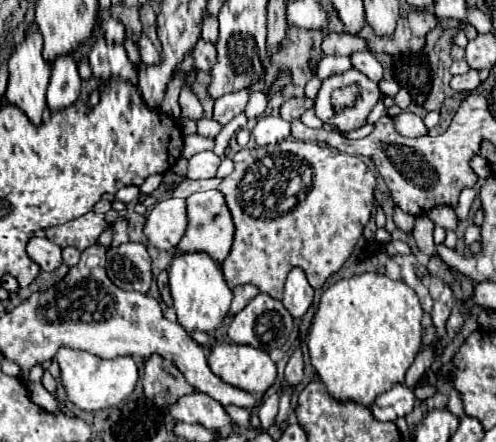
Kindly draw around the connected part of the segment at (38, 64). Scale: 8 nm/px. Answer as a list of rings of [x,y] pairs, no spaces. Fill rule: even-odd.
[[[36,27],[28,33],[26,41],[12,53],[8,61],[8,69],[10,69],[10,79],[8,79],[8,89],[6,89],[8,103],[14,103],[18,109],[26,113],[26,117],[34,125],[38,125],[42,121],[42,111],[46,107],[46,85],[50,79],[52,65],[44,61],[42,57],[42,35],[38,33]]]

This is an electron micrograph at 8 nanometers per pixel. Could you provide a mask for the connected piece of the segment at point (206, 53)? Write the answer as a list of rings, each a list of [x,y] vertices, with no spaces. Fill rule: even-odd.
[[[200,39],[194,47],[194,67],[200,71],[210,71],[214,63],[216,63],[216,47]]]

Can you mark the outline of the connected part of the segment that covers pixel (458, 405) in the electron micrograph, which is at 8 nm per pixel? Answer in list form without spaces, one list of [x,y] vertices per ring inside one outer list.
[[[450,389],[450,391],[448,391],[448,395],[450,395],[448,409],[450,409],[454,415],[458,415],[458,417],[462,419],[462,417],[464,417],[464,409],[462,409],[462,399],[460,399],[458,391],[456,391],[456,389]]]

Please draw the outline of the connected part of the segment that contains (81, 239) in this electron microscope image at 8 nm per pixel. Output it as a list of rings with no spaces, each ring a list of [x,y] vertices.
[[[90,211],[78,219],[72,219],[70,223],[46,229],[46,237],[60,247],[72,245],[72,247],[84,251],[86,247],[90,247],[98,241],[100,233],[106,227],[108,227],[108,223],[104,221],[104,215]]]

